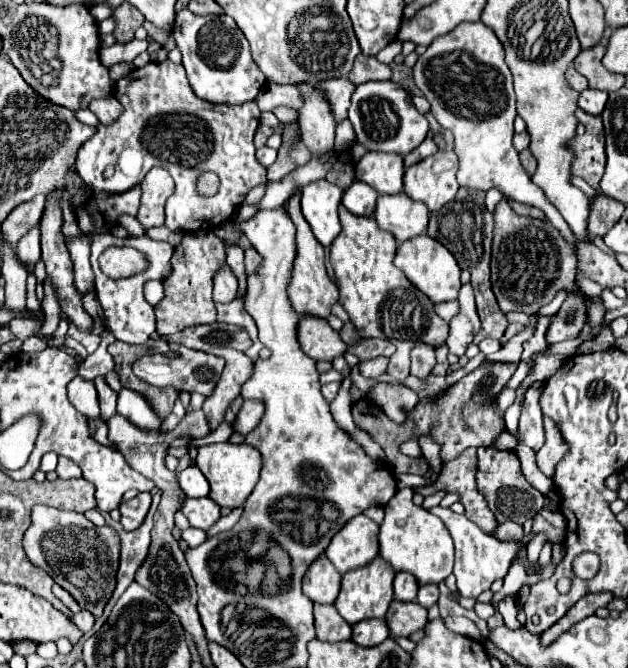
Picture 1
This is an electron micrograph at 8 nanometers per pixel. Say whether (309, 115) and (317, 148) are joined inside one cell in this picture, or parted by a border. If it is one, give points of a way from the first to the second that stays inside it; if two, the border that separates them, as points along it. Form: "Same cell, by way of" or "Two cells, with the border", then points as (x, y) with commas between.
Same cell, by way of (322, 142), (319, 148)

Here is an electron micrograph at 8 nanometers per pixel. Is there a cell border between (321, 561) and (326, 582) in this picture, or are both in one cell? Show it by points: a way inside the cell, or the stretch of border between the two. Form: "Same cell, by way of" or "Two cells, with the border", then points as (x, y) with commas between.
Same cell, by way of (328, 571)

